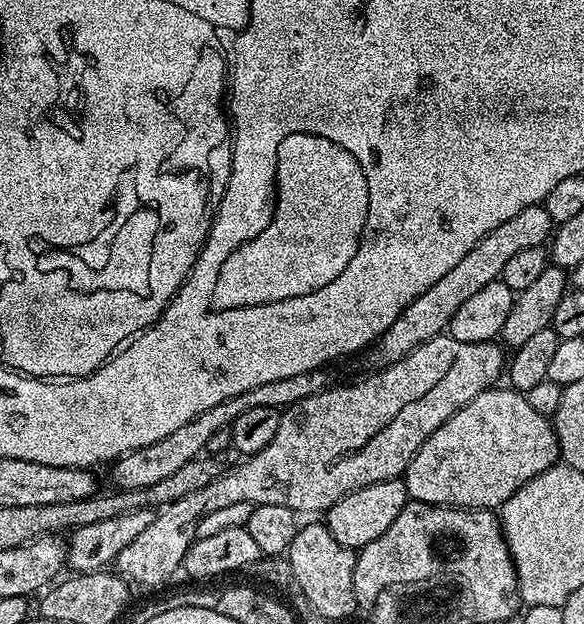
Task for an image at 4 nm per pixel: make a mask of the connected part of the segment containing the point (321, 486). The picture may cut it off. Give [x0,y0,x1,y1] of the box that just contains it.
[116,334,508,585]

